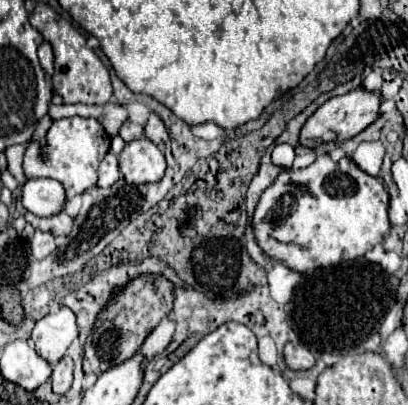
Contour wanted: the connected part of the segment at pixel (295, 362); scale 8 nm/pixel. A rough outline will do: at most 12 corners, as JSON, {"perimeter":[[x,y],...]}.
{"perimeter":[[305,344],[285,345],[285,363],[293,371],[311,369],[315,352]]}

